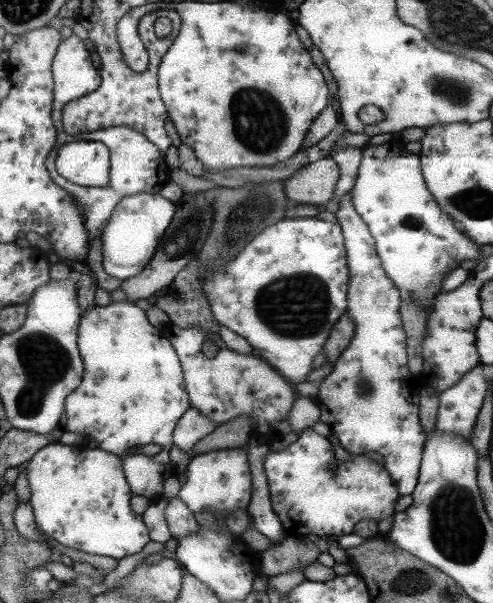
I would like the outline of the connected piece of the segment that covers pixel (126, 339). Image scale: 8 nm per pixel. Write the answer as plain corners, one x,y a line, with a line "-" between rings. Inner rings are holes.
112,302
108,306
96,305
83,311
79,324
79,352
83,364
88,364
88,372
86,369
83,371
84,384
79,384
80,388
68,395
66,402
66,430
85,437
88,434
100,444
98,448
121,456
131,492
150,500
162,494
164,482
171,477
172,464
168,454
175,445
176,422
190,407
186,381
182,380
182,361
178,360
176,349
170,348
170,341
170,338
164,338
158,330
154,330
146,318
146,312
134,303
-
143,444
158,444
162,449
152,456
133,451
133,448

